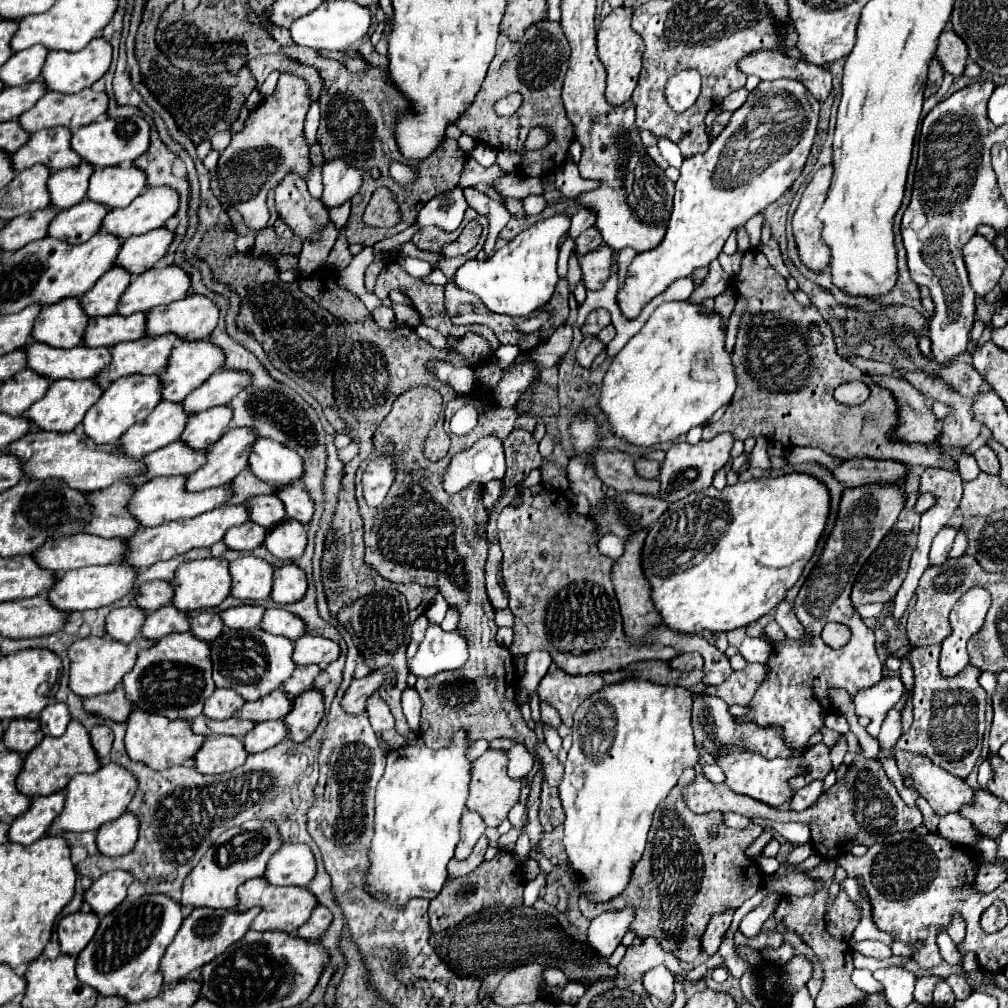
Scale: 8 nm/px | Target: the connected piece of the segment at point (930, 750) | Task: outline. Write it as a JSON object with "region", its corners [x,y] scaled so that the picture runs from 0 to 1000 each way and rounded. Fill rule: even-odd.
{"region":[[[933,641],[905,643],[903,647],[903,659],[907,665],[907,687],[905,687],[907,716],[903,724],[893,730],[889,742],[885,742],[885,748],[893,744],[905,748],[917,748],[944,770],[956,774],[964,766],[972,750],[976,718],[978,718],[976,716],[978,687],[970,679],[972,665],[964,661],[958,661],[952,667],[952,671],[935,673],[931,665],[931,651],[933,651]]]}

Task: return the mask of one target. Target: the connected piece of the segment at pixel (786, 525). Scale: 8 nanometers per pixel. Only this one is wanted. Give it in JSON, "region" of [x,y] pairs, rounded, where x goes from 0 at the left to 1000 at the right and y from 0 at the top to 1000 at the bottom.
{"region":[[[780,470],[780,472],[770,472],[770,474],[762,472],[762,474],[742,476],[742,478],[730,478],[728,482],[720,482],[716,488],[710,486],[708,482],[704,482],[698,488],[683,490],[681,494],[665,500],[663,506],[653,514],[653,518],[643,528],[643,532],[639,536],[639,544],[637,544],[637,567],[639,567],[639,573],[647,581],[647,597],[649,597],[649,603],[653,605],[653,609],[657,611],[659,621],[667,623],[669,627],[679,627],[679,629],[694,629],[698,625],[712,629],[712,627],[724,627],[728,623],[742,621],[742,619],[750,617],[752,613],[756,613],[758,609],[762,609],[764,605],[768,605],[770,599],[778,593],[778,589],[790,579],[800,558],[806,554],[810,540],[819,524],[821,506],[823,506],[823,490],[821,490],[819,482],[802,470]]]}

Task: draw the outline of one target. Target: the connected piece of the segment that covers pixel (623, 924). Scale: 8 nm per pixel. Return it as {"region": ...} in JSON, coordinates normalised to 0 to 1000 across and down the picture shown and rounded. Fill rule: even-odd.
{"region":[[[619,901],[615,905],[599,905],[593,911],[589,911],[581,927],[583,938],[597,950],[605,950],[611,938],[615,937],[617,929],[621,927],[627,909],[627,901]]]}

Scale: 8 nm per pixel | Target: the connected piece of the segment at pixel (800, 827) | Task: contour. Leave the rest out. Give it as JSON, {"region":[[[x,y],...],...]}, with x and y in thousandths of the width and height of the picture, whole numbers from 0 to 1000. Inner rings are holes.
{"region":[[[744,810],[744,813],[752,819],[762,819],[766,823],[774,825],[782,835],[788,835],[788,837],[804,835],[804,821],[800,817],[794,817],[794,815],[768,815],[768,813],[754,812],[754,810]]]}

